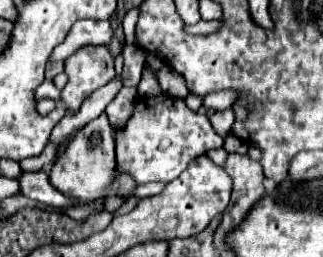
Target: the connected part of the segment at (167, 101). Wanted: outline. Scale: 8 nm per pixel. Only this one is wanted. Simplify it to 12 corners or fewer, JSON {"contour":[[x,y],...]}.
{"contour":[[140,97],[116,129],[116,179],[172,181],[222,147],[184,99]]}

